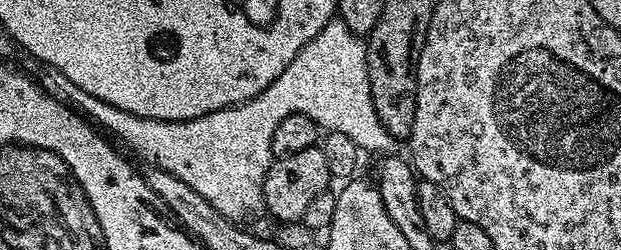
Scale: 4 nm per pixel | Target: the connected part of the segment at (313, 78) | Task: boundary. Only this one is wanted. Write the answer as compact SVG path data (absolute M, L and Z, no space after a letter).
M340 18L330 20L328 26L324 26L324 30L316 34L316 38L309 40L300 50L300 54L292 58L292 62L288 62L284 74L280 74L280 78L273 80L260 94L242 104L233 104L231 108L216 110L212 114L204 114L191 120L140 118L136 114L128 114L128 110L116 110L116 106L100 102L100 98L92 98L92 94L84 94L84 90L80 90L80 86L74 85L73 82L68 82L64 74L53 73L52 79L58 87L57 95L63 101L69 102L95 125L105 129L115 141L123 140L140 159L147 160L147 165L168 170L168 174L174 174L176 178L180 178L180 182L188 182L188 186L192 186L196 194L203 196L220 214L235 222L242 222L245 216L250 216L253 212L263 211L262 187L266 172L272 163L272 134L276 126L280 126L280 122L284 122L284 118L292 114L304 114L312 118L318 123L319 129L326 132L348 134L348 138L356 142L359 150L366 151L367 148L370 152L386 154L393 149L390 147L396 144L396 140L381 124L380 118L376 118L376 108L372 106L372 90L366 65L366 40L359 33L353 32Z

